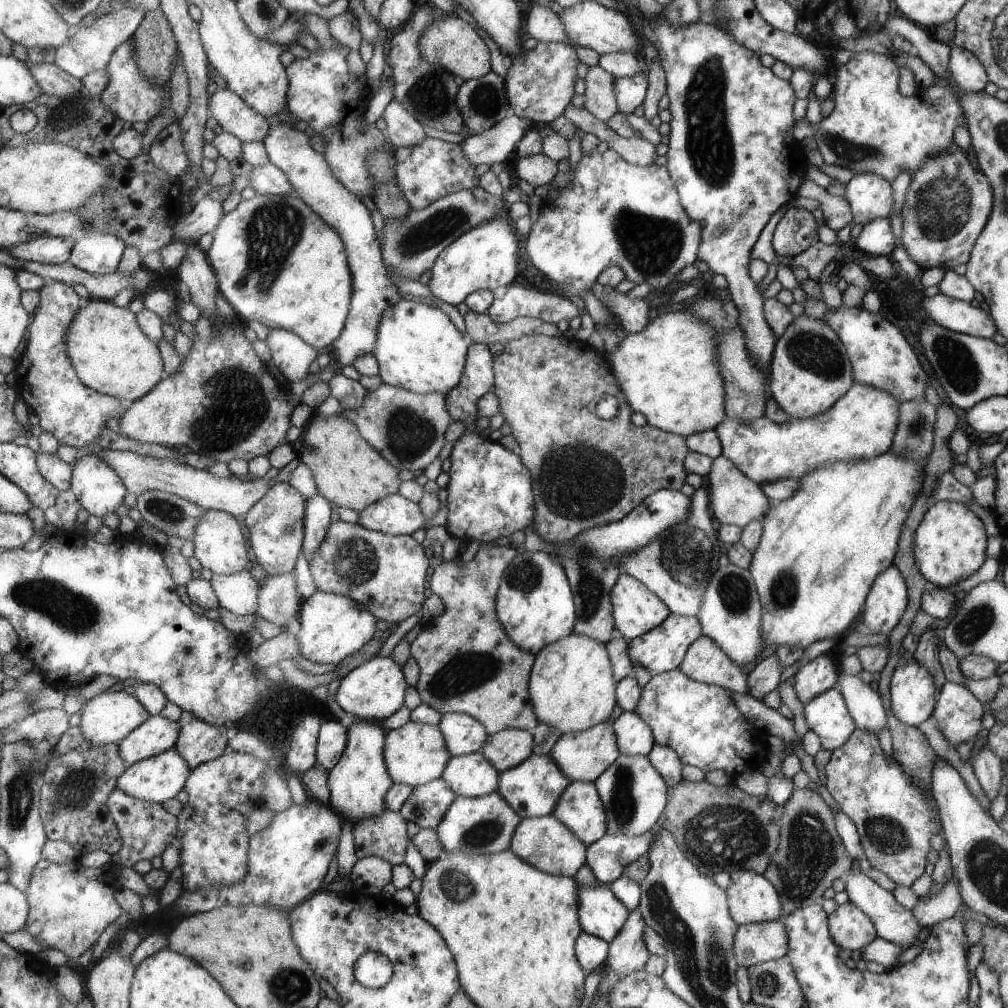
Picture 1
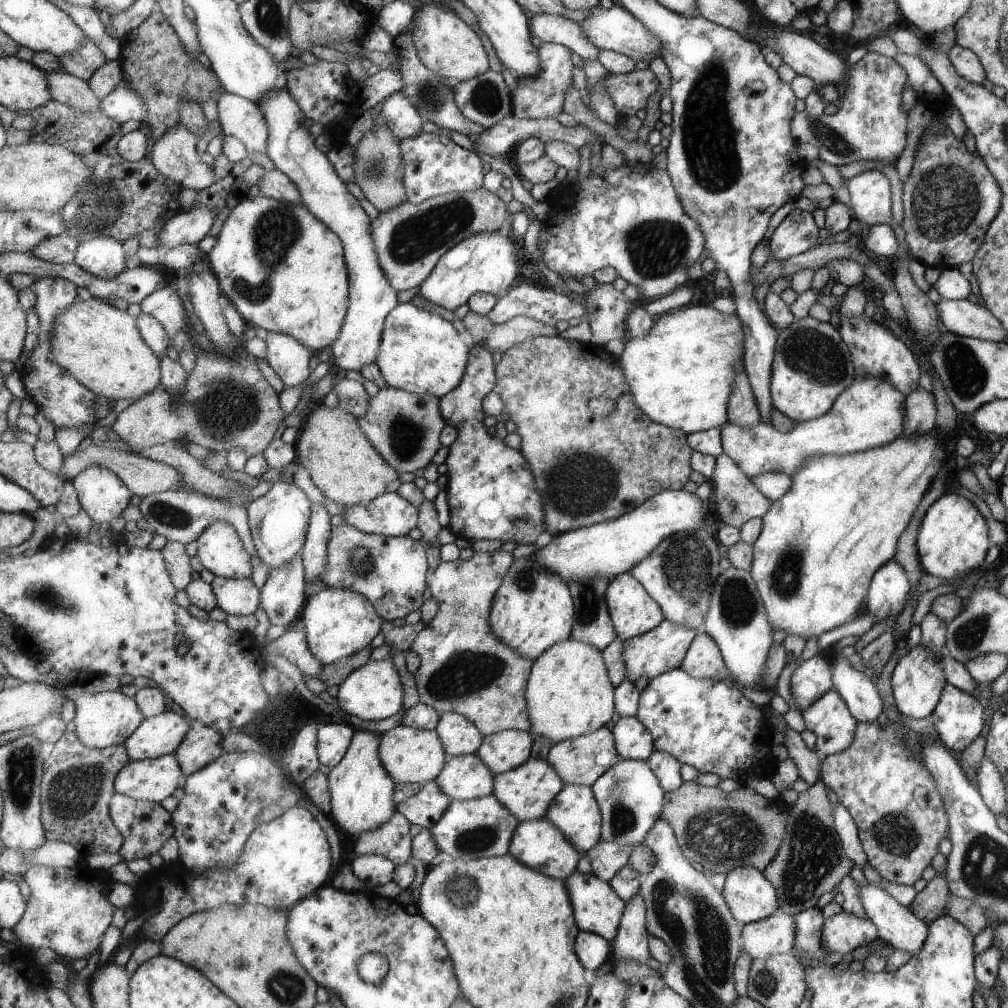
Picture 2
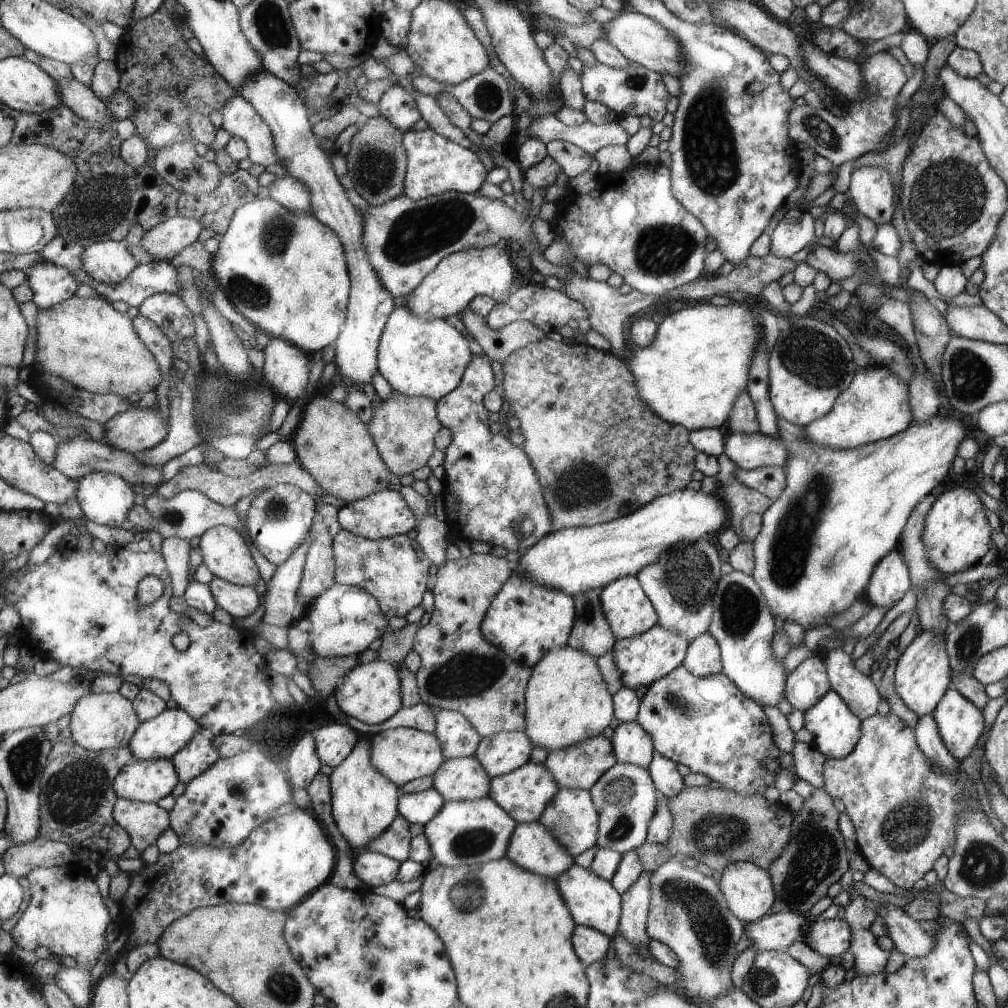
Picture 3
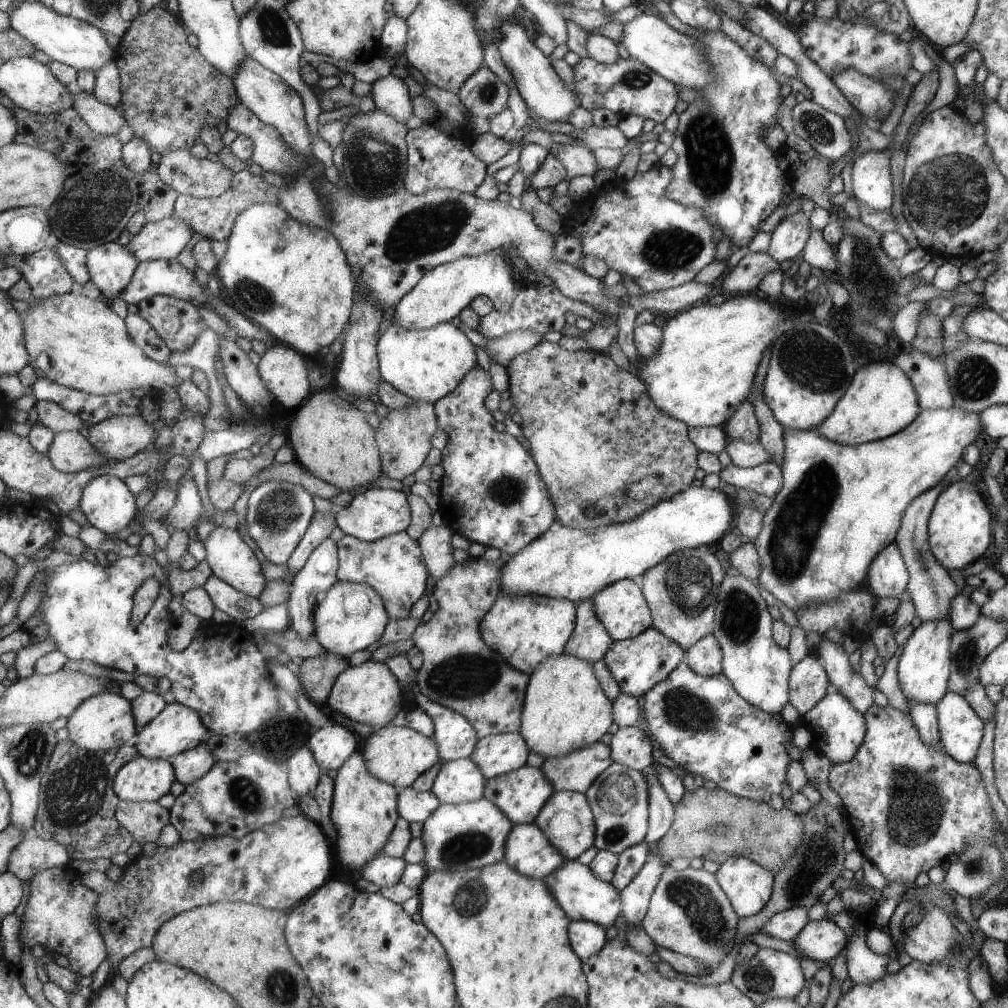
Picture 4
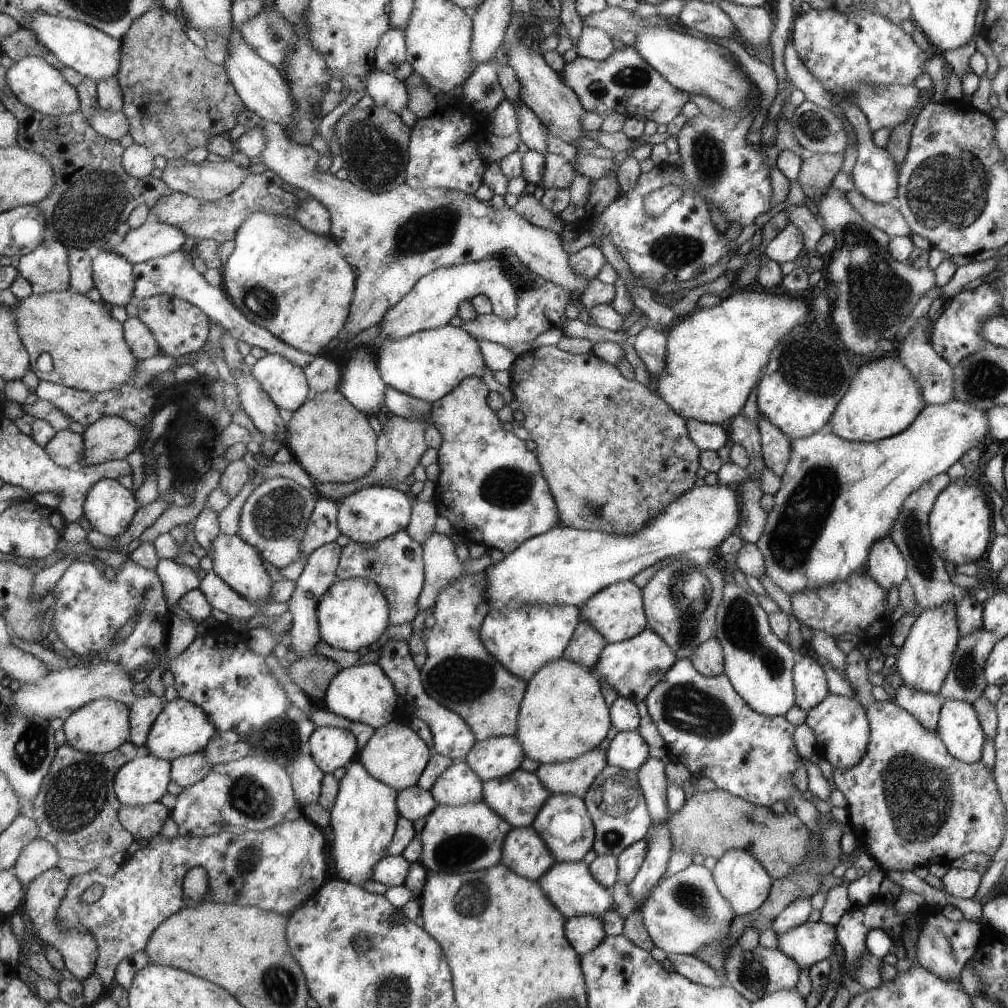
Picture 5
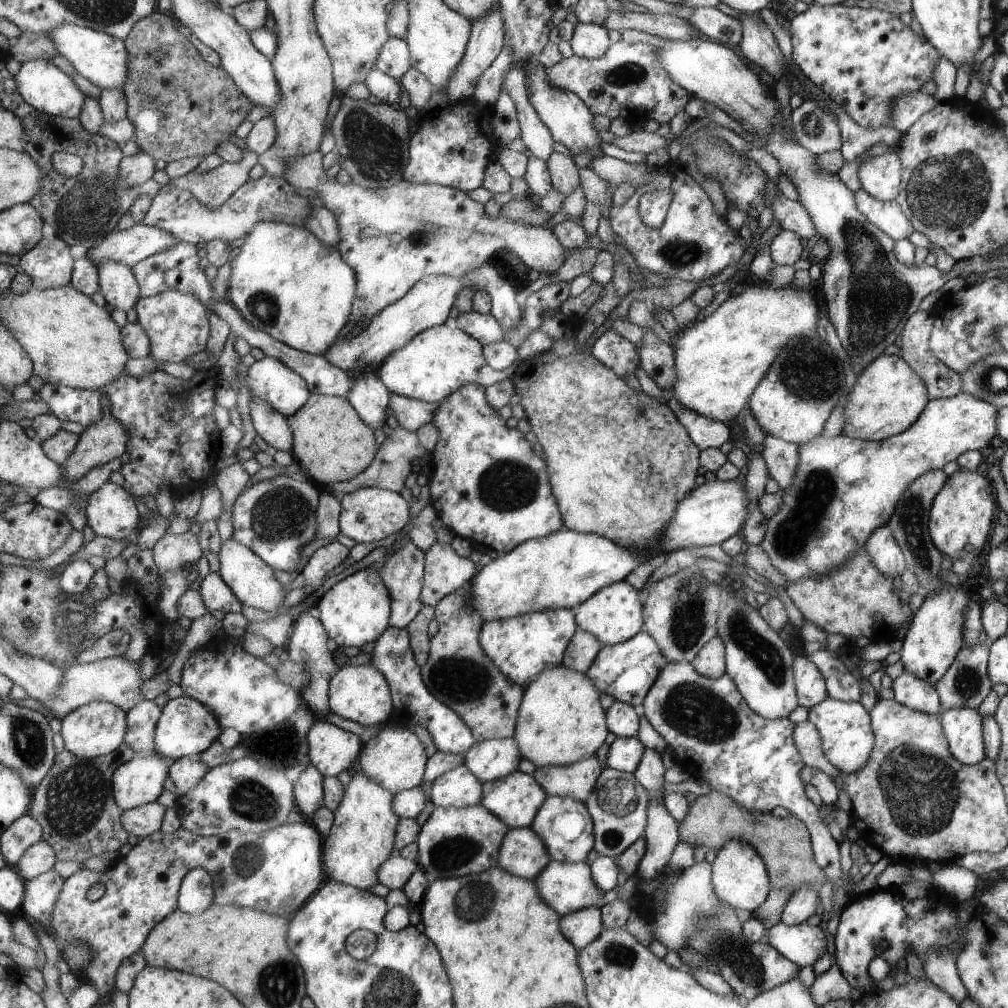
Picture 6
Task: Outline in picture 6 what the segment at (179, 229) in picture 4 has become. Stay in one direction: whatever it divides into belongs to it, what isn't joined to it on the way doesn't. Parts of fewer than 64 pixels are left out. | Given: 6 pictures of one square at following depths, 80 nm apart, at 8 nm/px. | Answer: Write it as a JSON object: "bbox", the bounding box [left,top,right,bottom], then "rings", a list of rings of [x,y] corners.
{"bbox":[89,223,180,268],"rings":[[[136,223],[125,230],[110,232],[99,244],[89,248],[89,257],[98,268],[109,261],[135,266],[143,259],[175,246],[180,240],[170,232]]]}

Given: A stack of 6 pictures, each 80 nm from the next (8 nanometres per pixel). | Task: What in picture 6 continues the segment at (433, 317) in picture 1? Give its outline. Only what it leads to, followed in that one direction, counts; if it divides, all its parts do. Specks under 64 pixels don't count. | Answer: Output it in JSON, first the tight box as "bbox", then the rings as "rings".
{"bbox":[378,325,524,403],"rings":[[[437,325],[417,335],[401,350],[393,352],[379,368],[378,375],[391,393],[428,403],[441,403],[467,383],[487,387],[503,379],[511,379],[514,370],[524,361],[517,357],[507,368],[491,370],[483,360],[479,343],[463,329]]]}

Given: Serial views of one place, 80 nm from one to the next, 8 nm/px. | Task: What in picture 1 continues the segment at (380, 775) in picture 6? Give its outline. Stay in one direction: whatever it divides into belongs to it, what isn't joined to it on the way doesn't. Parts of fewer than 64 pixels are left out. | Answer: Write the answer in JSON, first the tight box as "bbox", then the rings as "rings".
{"bbox":[384,720,453,787],"rings":[[[411,720],[402,727],[388,731],[384,755],[389,774],[394,782],[412,787],[441,779],[447,763],[453,758],[439,725],[416,723]]]}

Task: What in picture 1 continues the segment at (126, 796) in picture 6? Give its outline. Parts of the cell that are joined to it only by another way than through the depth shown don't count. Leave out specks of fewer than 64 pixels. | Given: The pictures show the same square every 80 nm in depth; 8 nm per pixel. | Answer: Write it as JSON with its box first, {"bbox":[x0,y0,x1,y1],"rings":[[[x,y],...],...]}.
{"bbox":[118,748,192,803],"rings":[[[175,748],[167,752],[132,764],[121,775],[118,788],[131,796],[146,800],[164,803],[175,798],[181,790],[184,790],[187,779],[192,773],[192,768]]]}

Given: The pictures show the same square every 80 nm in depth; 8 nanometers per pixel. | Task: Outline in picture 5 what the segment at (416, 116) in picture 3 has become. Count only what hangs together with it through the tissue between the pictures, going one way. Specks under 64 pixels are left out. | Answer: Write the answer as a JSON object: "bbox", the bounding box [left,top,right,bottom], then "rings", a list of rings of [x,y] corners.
{"bbox":[365,69,410,113],"rings":[[[375,69],[365,78],[365,90],[375,104],[383,105],[399,113],[409,107],[410,94],[405,81],[397,79],[393,73]]]}

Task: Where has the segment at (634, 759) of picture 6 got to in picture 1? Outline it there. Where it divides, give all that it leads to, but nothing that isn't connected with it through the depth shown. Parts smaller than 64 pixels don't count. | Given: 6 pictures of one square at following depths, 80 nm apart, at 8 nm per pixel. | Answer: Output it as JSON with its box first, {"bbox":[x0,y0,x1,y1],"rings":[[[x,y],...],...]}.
{"bbox":[612,711,655,757],"rings":[[[617,711],[612,727],[620,754],[645,757],[655,744],[652,729],[634,712]]]}

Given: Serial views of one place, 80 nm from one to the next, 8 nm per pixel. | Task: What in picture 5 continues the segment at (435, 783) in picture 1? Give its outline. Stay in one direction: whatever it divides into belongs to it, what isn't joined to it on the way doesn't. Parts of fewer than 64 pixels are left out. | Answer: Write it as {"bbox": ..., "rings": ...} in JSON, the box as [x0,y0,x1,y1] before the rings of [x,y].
{"bbox":[397,784,438,821],"rings":[[[418,784],[400,791],[397,804],[400,816],[412,821],[427,818],[438,807],[434,794]]]}

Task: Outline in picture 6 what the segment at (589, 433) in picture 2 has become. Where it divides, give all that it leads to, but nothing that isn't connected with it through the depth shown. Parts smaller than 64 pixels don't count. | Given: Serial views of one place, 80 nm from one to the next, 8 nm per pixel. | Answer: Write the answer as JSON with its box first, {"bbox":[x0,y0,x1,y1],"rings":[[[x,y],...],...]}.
{"bbox":[511,350,697,549],"rings":[[[550,350],[525,359],[514,370],[511,378],[514,392],[519,396],[519,404],[525,413],[526,421],[530,424],[531,432],[537,438],[544,452],[544,463],[547,465],[548,479],[551,481],[552,495],[560,508],[561,516],[567,529],[576,533],[591,533],[624,546],[625,549],[647,549],[653,547],[660,532],[668,525],[676,511],[676,504],[683,500],[693,490],[693,478],[697,476],[697,450],[690,439],[686,428],[677,420],[676,414],[668,407],[645,393],[636,394],[630,390],[625,381],[619,378],[609,367],[601,364],[592,355],[573,354],[559,358]]]}

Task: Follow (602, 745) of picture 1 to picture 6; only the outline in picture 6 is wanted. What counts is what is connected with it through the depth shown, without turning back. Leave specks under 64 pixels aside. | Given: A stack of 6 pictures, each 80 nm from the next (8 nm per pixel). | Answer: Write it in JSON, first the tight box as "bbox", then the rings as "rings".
{"bbox":[531,754,601,803],"rings":[[[594,754],[570,765],[537,767],[531,775],[548,797],[557,795],[584,803],[601,771]]]}

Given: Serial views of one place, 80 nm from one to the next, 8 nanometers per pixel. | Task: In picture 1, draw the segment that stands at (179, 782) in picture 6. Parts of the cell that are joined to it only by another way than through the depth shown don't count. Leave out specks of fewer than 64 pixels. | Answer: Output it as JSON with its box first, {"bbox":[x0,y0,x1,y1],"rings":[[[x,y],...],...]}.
{"bbox":[175,717,233,771],"rings":[[[194,717],[182,728],[175,749],[194,771],[203,763],[219,758],[227,752],[233,734],[232,730],[227,730],[227,728],[229,726],[212,725]]]}

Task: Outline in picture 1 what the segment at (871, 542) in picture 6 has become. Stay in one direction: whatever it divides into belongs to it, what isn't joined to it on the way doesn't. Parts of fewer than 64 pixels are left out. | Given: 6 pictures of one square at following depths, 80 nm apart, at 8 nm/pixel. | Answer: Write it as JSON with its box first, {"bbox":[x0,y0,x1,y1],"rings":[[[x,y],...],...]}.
{"bbox":[860,564,907,635],"rings":[[[891,564],[881,571],[873,579],[871,590],[865,599],[860,630],[888,635],[907,604],[905,592],[905,580],[895,566]]]}

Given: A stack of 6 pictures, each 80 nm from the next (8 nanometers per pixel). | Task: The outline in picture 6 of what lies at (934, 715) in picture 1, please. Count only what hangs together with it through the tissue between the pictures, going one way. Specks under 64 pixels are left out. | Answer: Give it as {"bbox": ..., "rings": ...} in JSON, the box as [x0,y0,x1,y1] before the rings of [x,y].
{"bbox":[939,707,983,765],"rings":[[[967,707],[947,709],[939,714],[948,748],[964,765],[980,762],[983,754],[983,717]]]}

